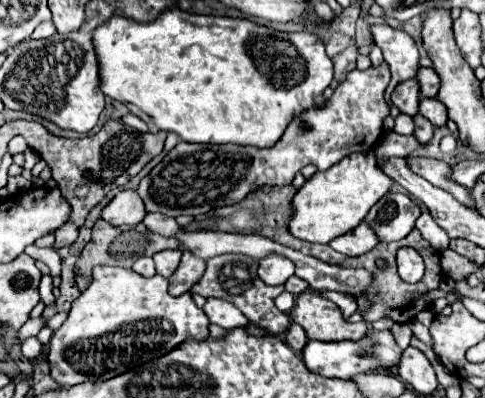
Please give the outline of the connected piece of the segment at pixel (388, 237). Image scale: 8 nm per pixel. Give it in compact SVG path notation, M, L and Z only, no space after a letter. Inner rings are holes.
M386 193L380 199L380 205L376 203L368 215L364 217L364 223L372 225L372 231L380 241L400 241L404 239L412 229L416 219L420 217L420 207L404 193Z

